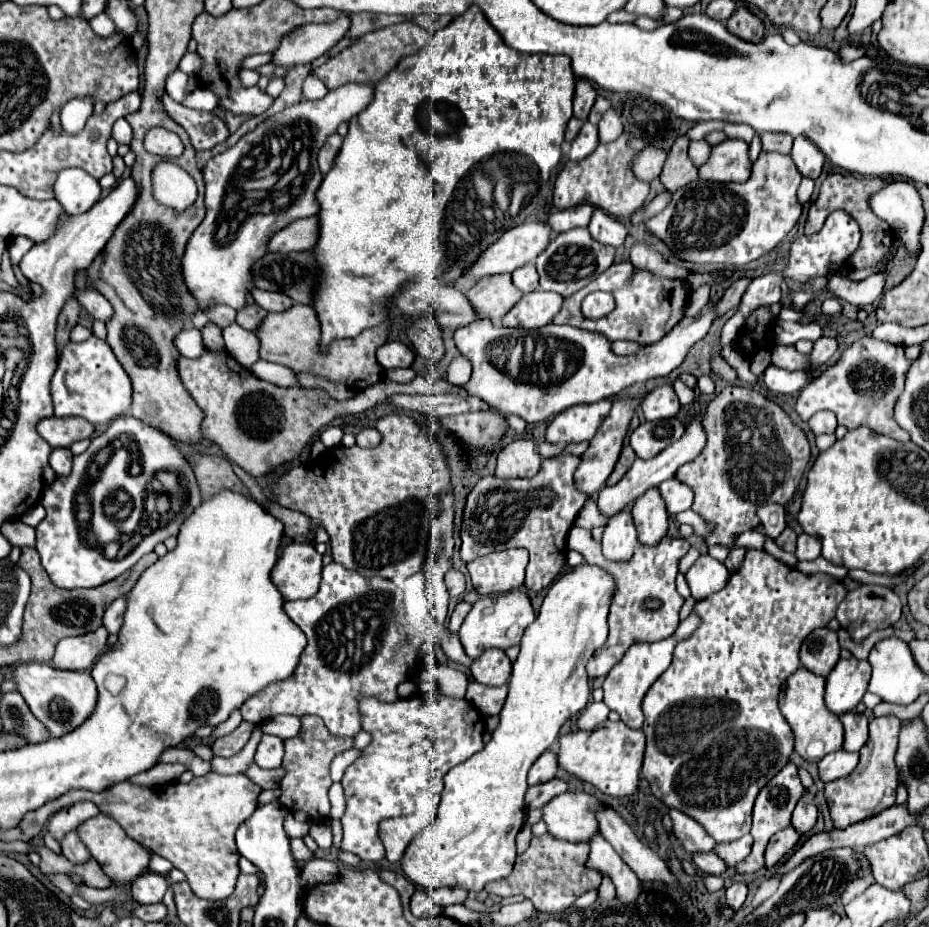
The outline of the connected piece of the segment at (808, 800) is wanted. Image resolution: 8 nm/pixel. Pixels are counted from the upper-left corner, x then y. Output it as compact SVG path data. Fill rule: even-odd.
M804 791L800 803L792 813L792 827L800 833L808 833L816 825L816 819L818 819L818 807L814 803L814 793Z

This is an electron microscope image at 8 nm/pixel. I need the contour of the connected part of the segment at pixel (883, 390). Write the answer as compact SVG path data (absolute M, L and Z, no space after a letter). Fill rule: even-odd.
M862 337L846 351L842 351L832 365L828 365L812 383L802 389L796 401L796 411L804 421L808 421L816 411L830 409L832 413L836 413L838 425L844 425L848 429L866 425L872 431L896 441L910 441L910 435L892 419L892 407L896 397L904 389L904 375L908 367L910 361L906 361L902 345Z

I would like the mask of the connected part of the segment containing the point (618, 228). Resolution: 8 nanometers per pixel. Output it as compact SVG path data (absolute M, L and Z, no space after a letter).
M600 209L594 211L592 221L588 225L588 231L598 243L612 245L612 247L622 247L626 235L628 235L628 229L624 223L620 223L616 217L612 217Z

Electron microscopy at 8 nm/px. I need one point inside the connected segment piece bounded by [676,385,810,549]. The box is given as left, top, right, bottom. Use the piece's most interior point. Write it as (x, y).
(755, 454)

